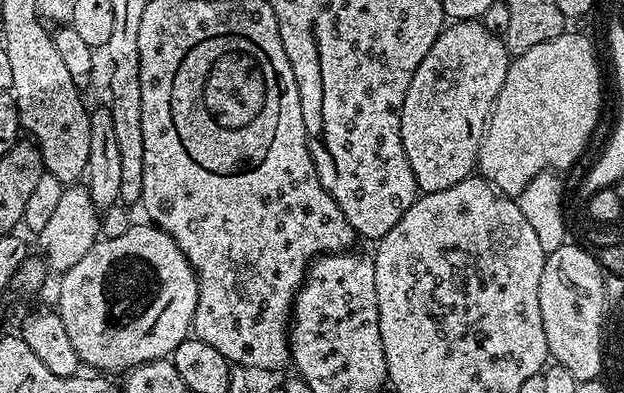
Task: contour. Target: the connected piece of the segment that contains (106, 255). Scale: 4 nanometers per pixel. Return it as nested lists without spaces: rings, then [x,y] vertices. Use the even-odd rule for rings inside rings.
[[[151,222],[133,223],[126,234],[109,240],[100,238],[77,264],[59,277],[60,297],[55,307],[70,334],[74,350],[78,350],[81,365],[100,374],[127,373],[139,364],[171,357],[172,351],[192,332],[194,310],[198,306],[198,278],[186,254],[166,234]]]

